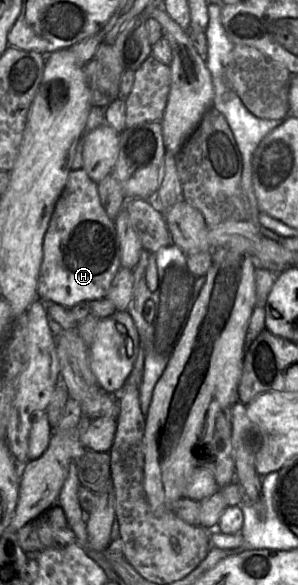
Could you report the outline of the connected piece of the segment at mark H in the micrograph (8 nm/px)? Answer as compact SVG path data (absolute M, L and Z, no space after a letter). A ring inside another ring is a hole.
M83 168L71 170L68 175L44 235L42 251L37 285L39 300L44 303L58 303L70 308L79 302L89 302L106 296L115 274L121 267L119 241L115 222L108 217L101 205L98 185Z

